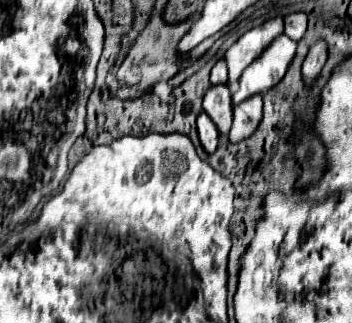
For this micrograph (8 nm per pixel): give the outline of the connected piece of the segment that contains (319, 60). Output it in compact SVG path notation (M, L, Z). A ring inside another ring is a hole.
M319 38L307 52L307 58L303 62L303 80L307 84L311 84L313 78L317 78L317 74L321 72L323 64L327 60L327 42L323 38Z

